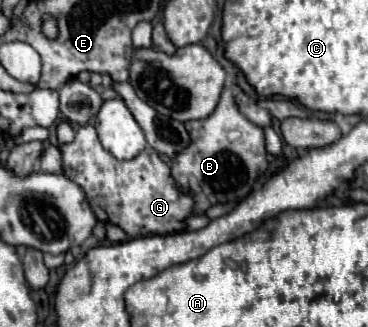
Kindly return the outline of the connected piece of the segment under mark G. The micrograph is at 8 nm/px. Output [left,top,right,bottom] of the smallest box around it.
[60,126,194,238]

